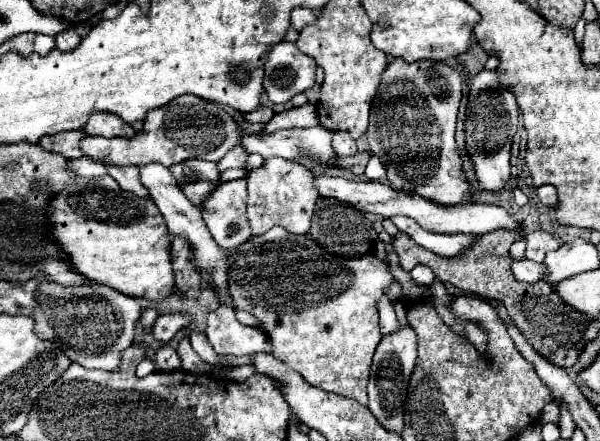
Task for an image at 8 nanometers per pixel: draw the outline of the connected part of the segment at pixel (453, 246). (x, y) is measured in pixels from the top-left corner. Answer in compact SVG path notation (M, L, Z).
M395 216L393 224L399 228L399 232L413 238L419 246L443 256L453 258L459 256L463 250L469 250L475 244L475 234L437 234L421 228L417 222L413 222L407 216Z

